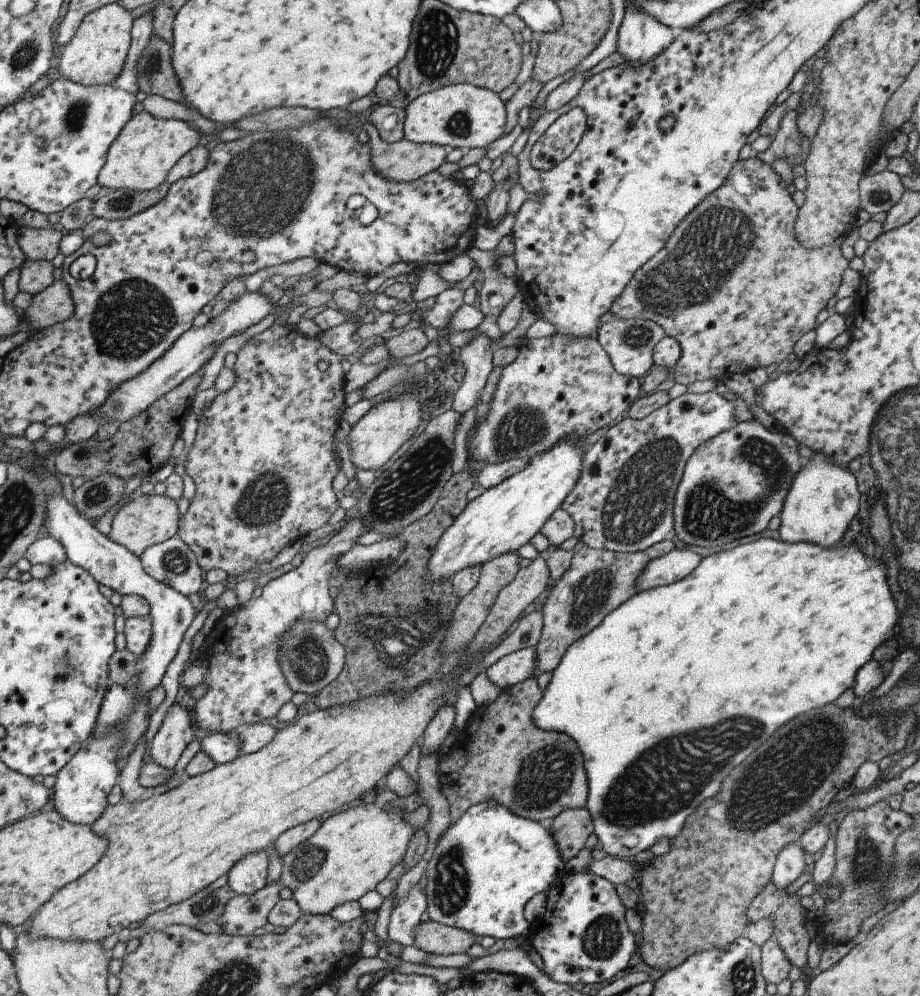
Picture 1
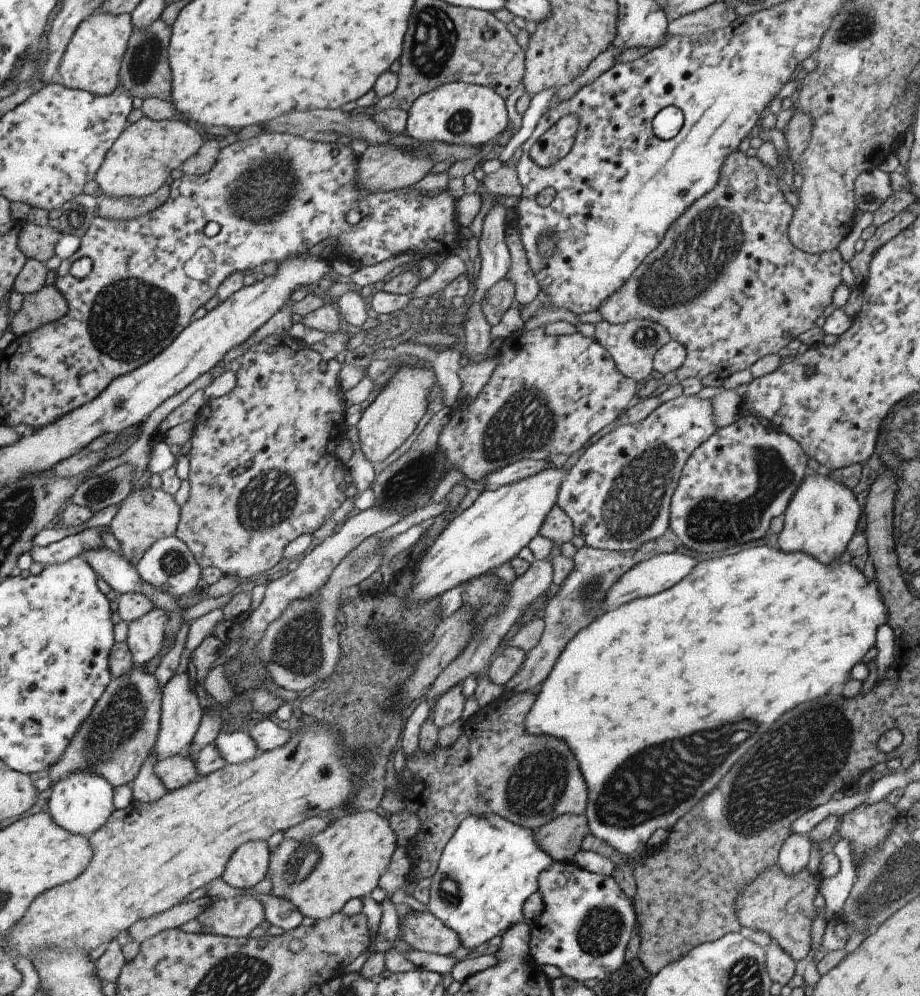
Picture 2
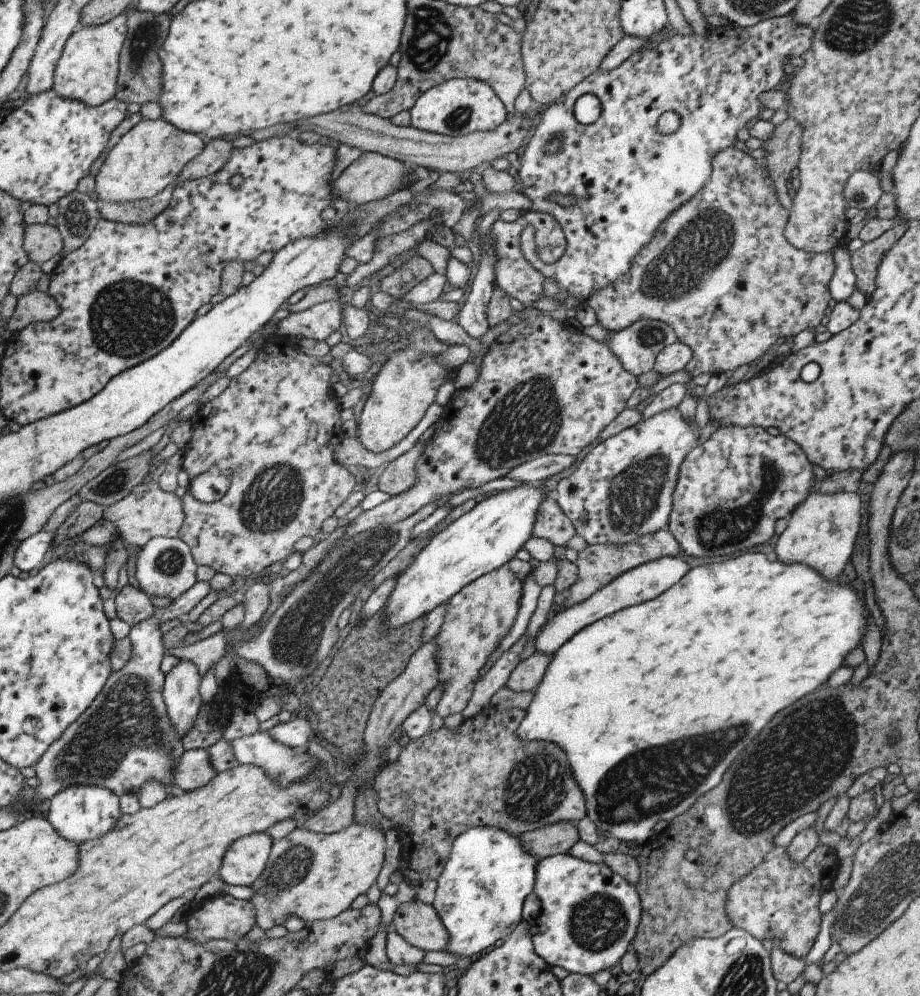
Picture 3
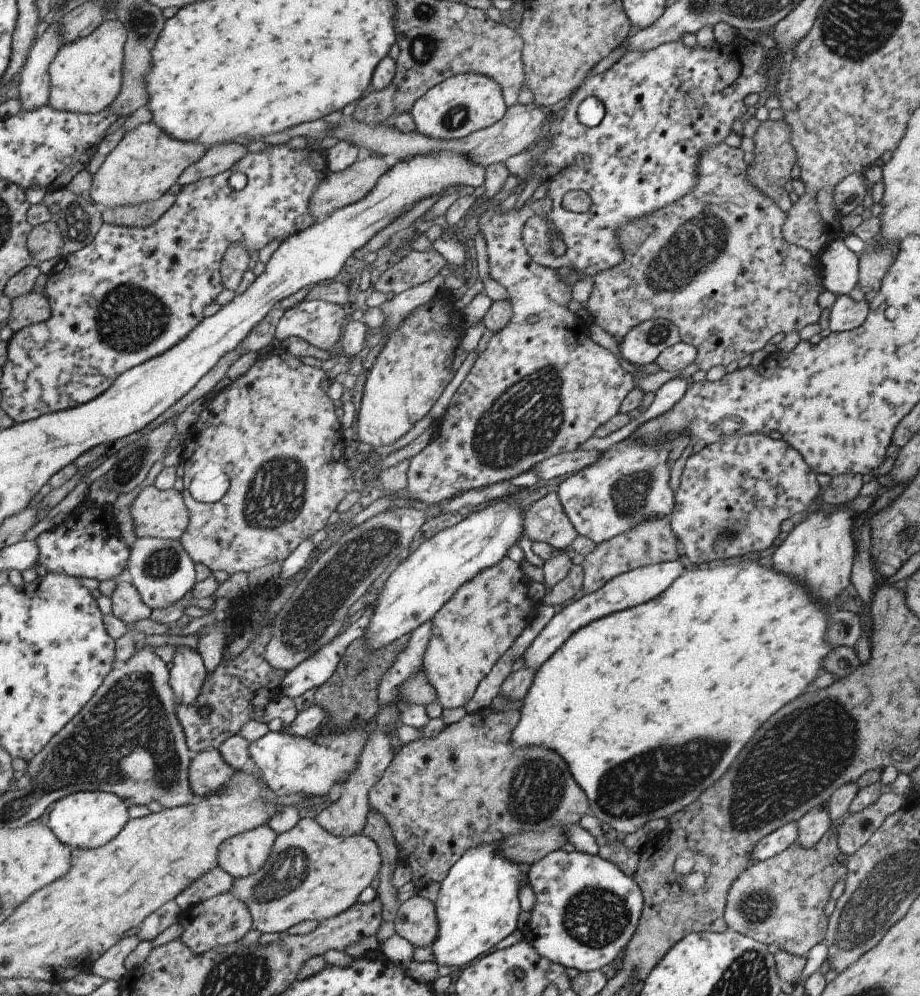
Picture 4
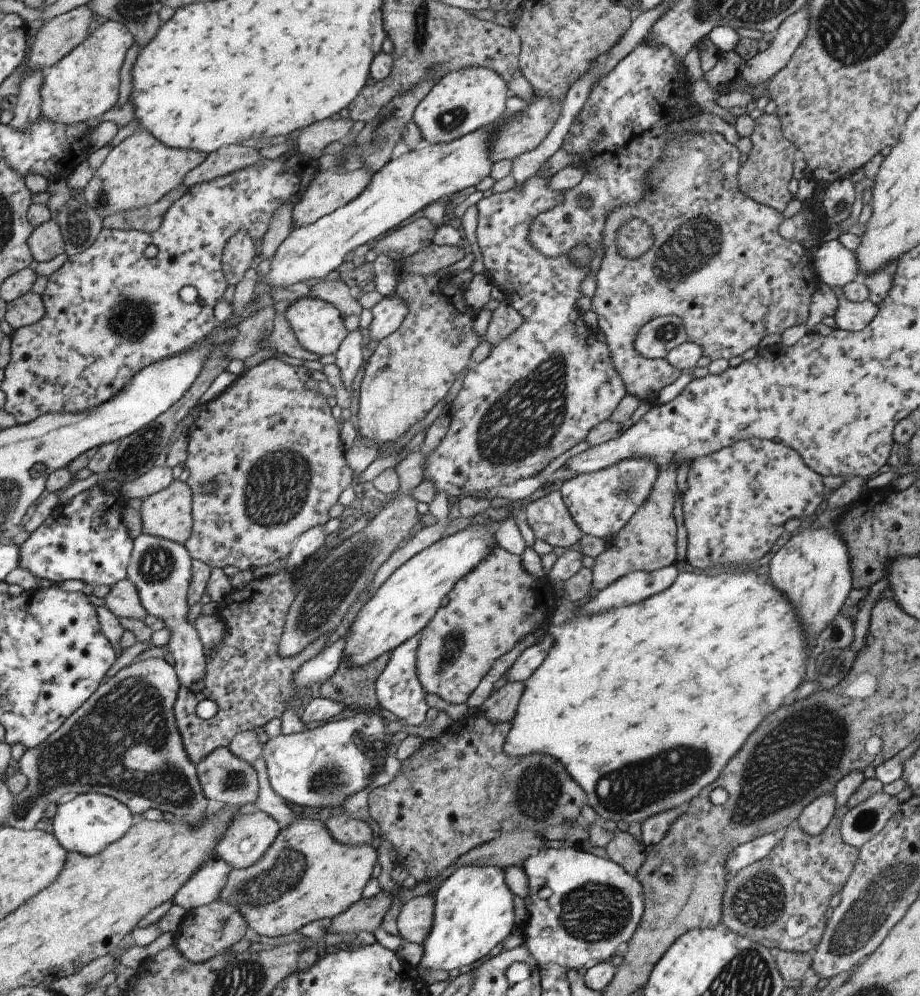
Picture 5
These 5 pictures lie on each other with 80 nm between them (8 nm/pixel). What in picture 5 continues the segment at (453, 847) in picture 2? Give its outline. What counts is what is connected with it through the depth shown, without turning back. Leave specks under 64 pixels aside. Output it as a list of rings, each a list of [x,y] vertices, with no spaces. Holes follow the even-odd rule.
[[[467,865],[451,873],[434,893],[433,924],[420,944],[421,958],[413,967],[416,977],[427,970],[451,970],[477,962],[497,942],[511,932],[513,923],[512,893],[503,881],[499,867]]]

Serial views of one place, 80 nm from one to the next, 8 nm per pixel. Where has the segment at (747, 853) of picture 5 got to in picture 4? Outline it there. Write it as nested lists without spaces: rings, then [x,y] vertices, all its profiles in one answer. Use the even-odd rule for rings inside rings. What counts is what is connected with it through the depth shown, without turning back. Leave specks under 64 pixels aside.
[[[796,822],[780,826],[769,834],[760,838],[759,842],[752,846],[748,854],[748,860],[751,863],[768,859],[774,854],[779,854],[787,846],[796,840]]]

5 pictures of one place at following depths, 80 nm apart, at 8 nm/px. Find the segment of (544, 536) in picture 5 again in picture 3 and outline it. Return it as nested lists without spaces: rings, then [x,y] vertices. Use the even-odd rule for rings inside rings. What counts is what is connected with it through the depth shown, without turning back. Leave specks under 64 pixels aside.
[[[549,493],[539,503],[530,536],[546,540],[553,546],[565,546],[575,533],[572,522],[563,514],[557,501]]]

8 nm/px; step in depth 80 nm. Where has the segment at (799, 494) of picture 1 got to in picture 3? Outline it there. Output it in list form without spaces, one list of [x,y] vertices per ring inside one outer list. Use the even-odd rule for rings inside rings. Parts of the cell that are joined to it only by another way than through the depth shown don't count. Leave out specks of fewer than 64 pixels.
[[[858,490],[834,495],[810,491],[806,499],[789,515],[787,527],[778,536],[772,556],[788,565],[791,562],[805,564],[826,581],[837,580],[837,576],[843,572],[847,560],[850,560],[853,553],[851,547],[856,541],[859,520],[861,520],[859,497]]]

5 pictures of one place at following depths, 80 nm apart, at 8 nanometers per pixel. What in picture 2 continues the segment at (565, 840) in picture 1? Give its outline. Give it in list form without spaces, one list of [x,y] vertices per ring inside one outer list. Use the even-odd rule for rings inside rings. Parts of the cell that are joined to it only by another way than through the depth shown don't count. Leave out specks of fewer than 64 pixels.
[[[561,815],[551,819],[532,832],[535,842],[553,861],[571,861],[575,851],[580,848],[581,839],[588,832],[587,821],[583,815]]]

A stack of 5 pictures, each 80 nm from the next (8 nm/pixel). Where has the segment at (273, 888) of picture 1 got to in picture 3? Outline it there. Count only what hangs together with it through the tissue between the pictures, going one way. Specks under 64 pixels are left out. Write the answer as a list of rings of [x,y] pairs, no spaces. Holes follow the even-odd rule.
[[[213,895],[203,898],[198,903],[190,904],[181,916],[181,921],[186,926],[183,936],[197,944],[203,944],[209,940],[235,940],[241,938],[256,923],[250,902],[236,899],[231,895]]]

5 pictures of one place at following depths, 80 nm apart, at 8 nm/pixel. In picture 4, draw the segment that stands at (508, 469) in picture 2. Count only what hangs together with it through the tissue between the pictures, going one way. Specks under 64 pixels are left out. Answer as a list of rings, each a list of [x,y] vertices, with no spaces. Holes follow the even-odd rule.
[[[573,450],[552,456],[537,463],[531,469],[536,470],[541,477],[540,480],[555,478],[556,476],[565,476],[580,471],[583,467],[593,464],[602,454],[598,450]]]

